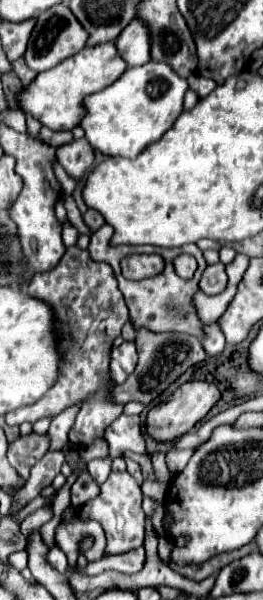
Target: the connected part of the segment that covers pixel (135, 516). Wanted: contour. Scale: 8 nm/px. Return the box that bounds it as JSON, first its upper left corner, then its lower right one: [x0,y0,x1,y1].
[81,472,145,554]

